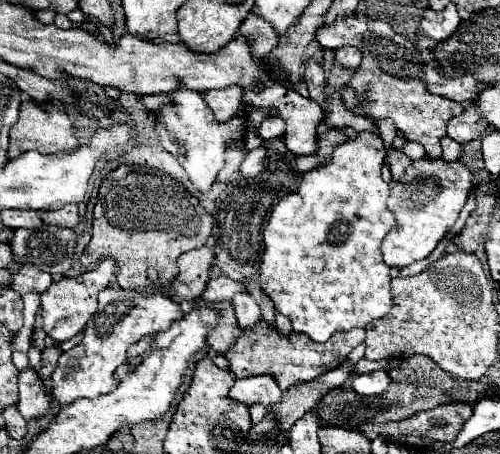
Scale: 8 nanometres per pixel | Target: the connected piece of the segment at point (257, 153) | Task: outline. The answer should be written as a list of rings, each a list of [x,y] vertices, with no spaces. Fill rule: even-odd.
[[[265,146],[247,152],[247,156],[245,156],[245,160],[243,160],[241,168],[239,168],[241,176],[245,176],[245,178],[259,176],[263,172],[263,158],[265,158]]]

